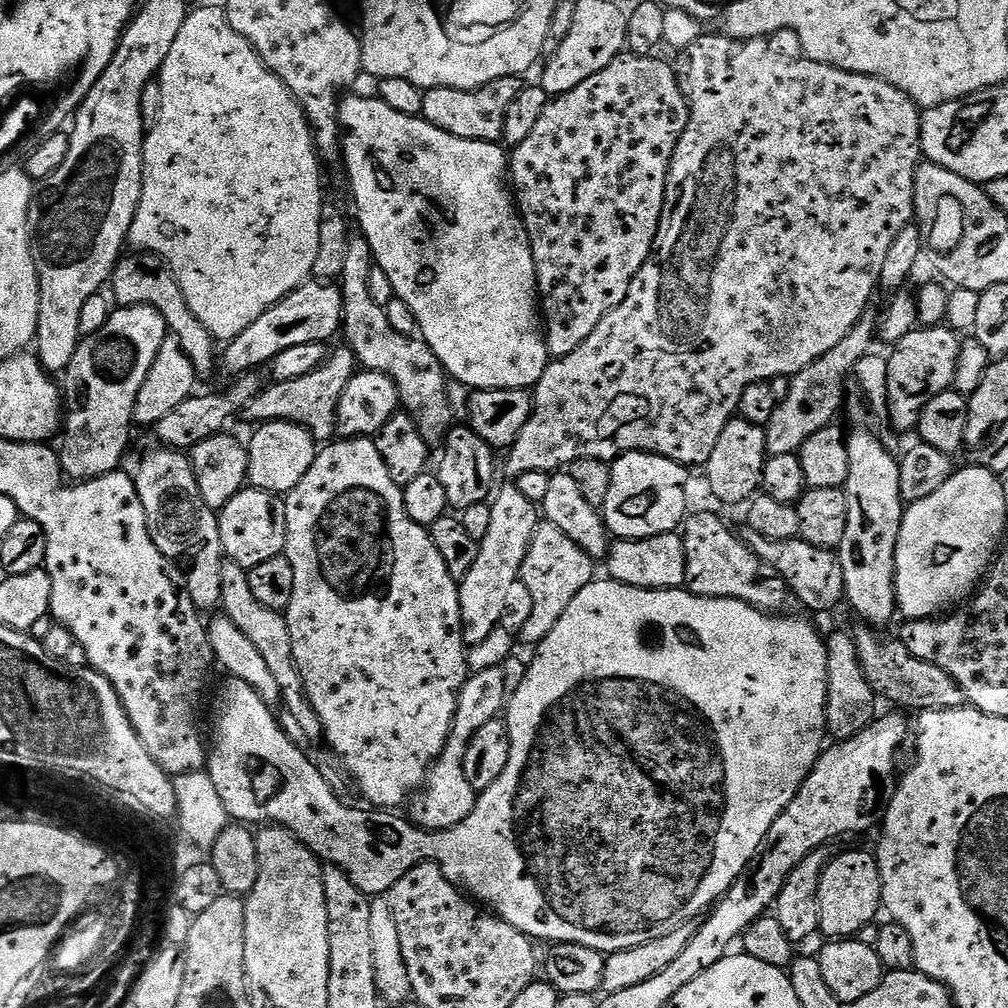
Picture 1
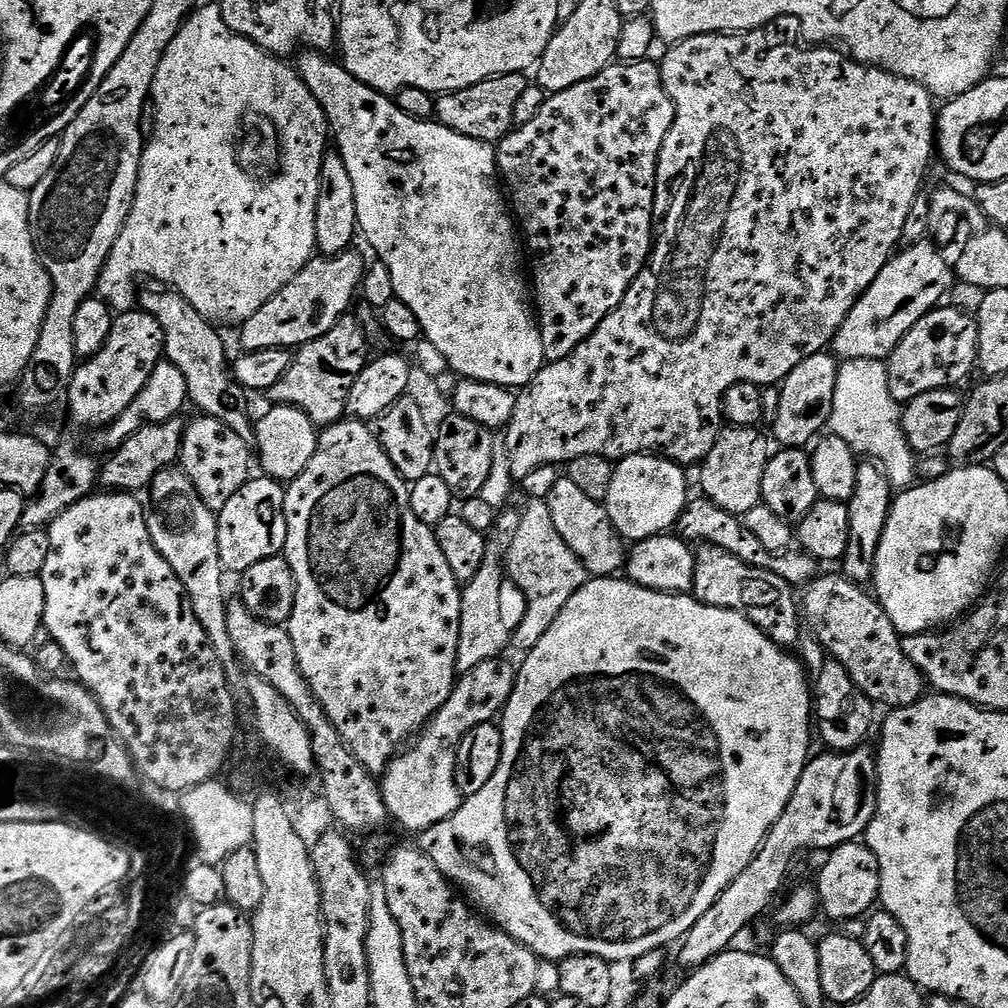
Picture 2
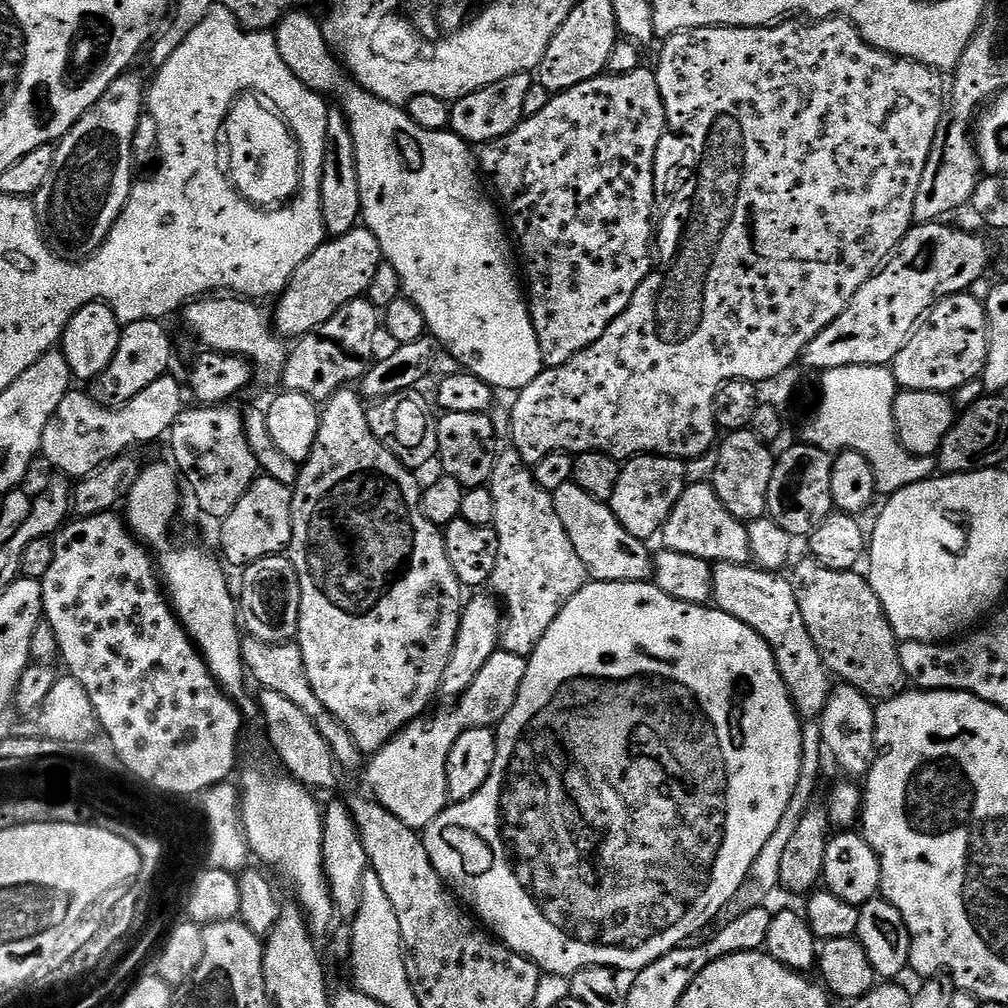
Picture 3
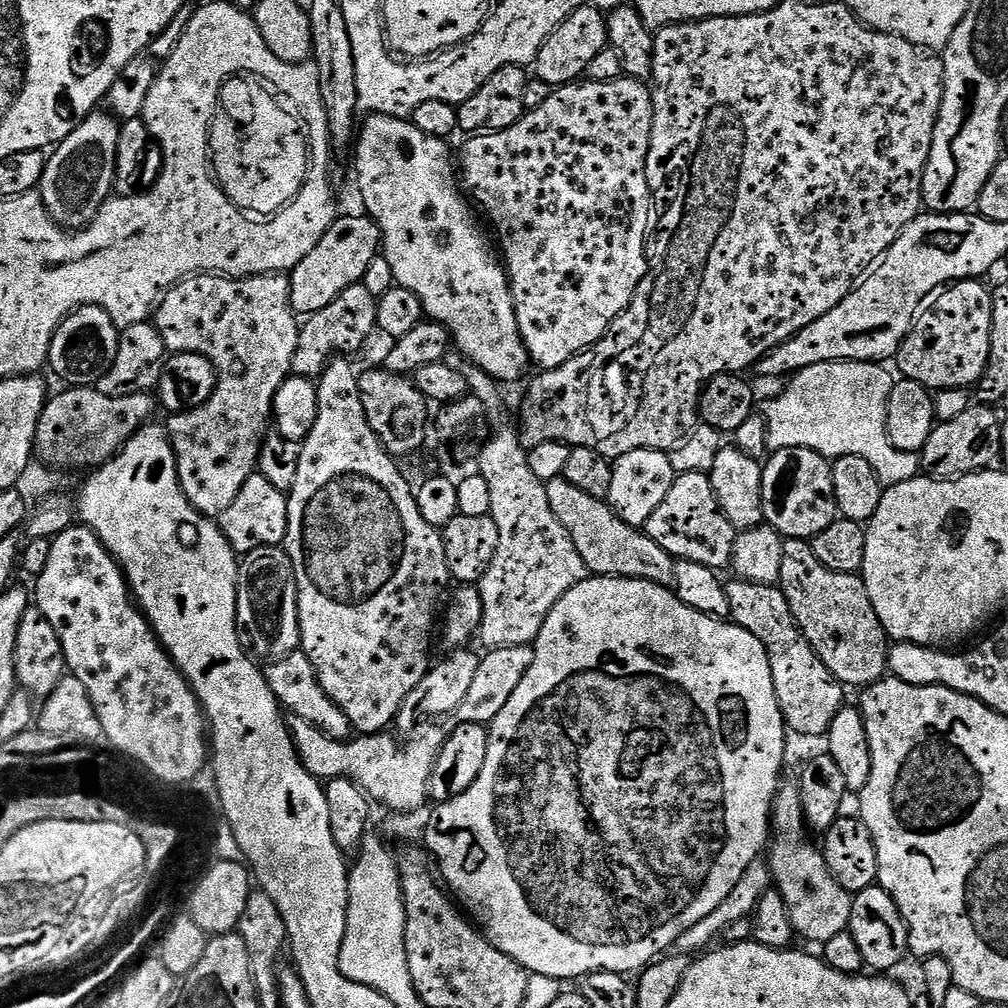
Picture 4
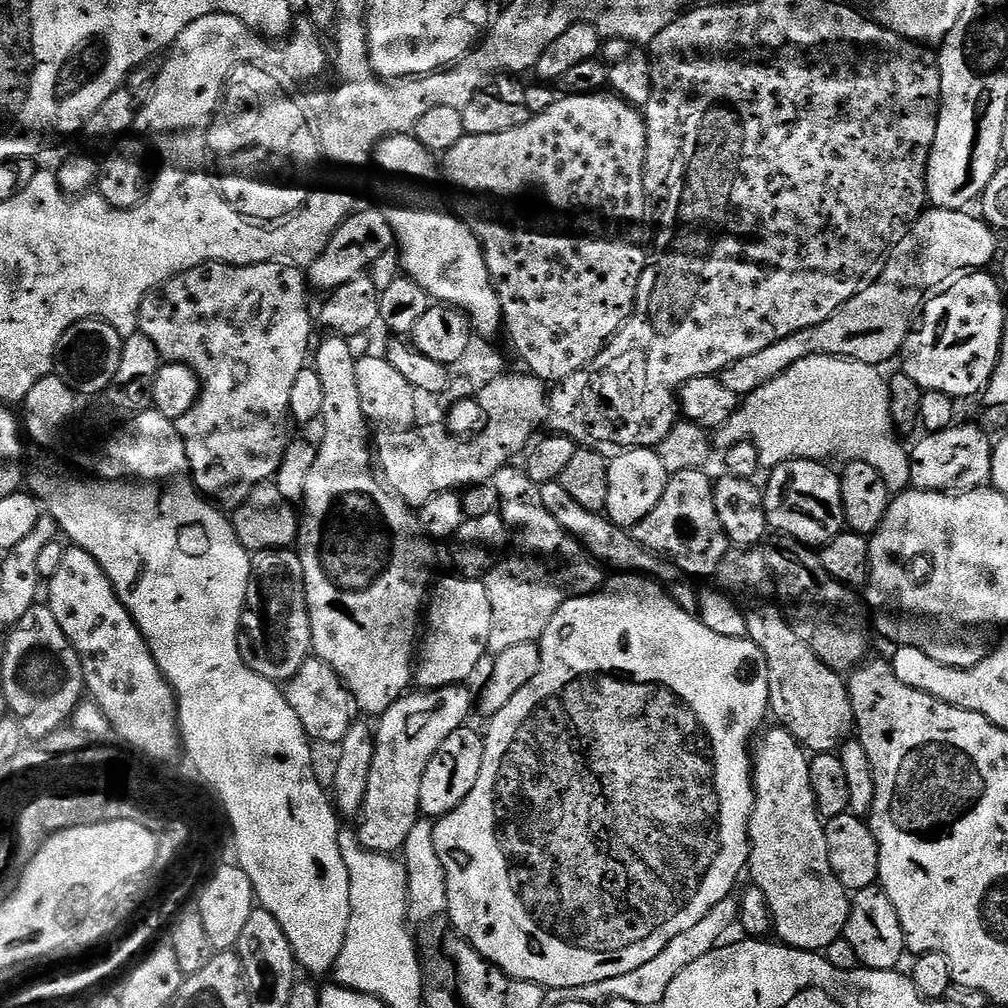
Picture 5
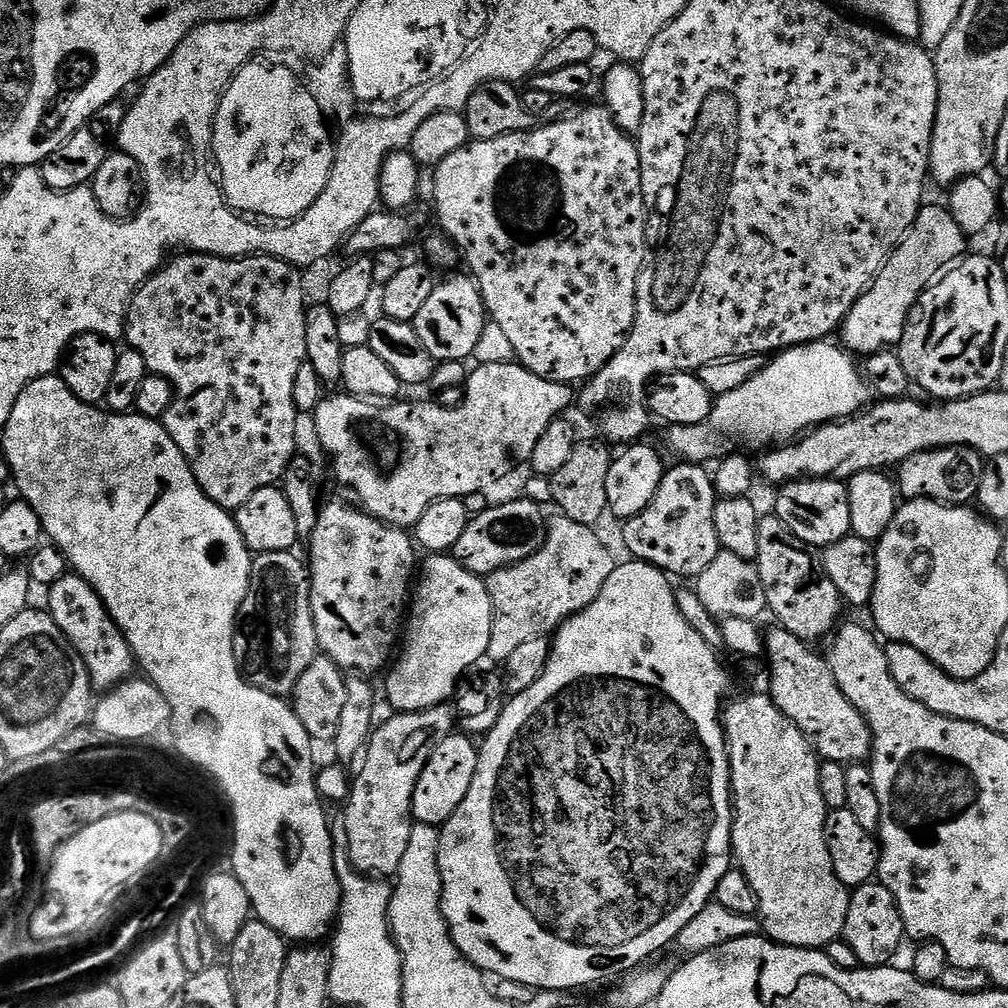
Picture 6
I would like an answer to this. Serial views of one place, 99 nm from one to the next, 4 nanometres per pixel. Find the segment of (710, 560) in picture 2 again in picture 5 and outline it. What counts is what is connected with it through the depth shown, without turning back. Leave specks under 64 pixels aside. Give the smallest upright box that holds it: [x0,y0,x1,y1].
[746,602,854,753]

